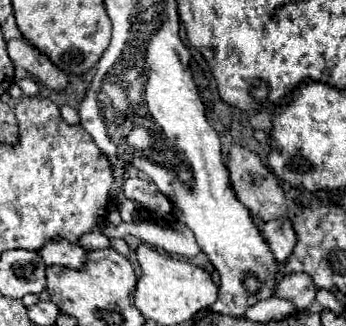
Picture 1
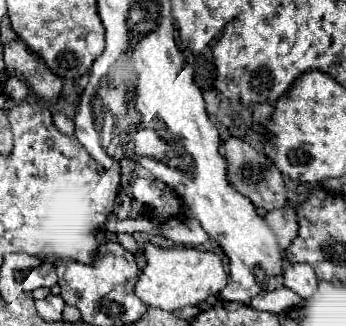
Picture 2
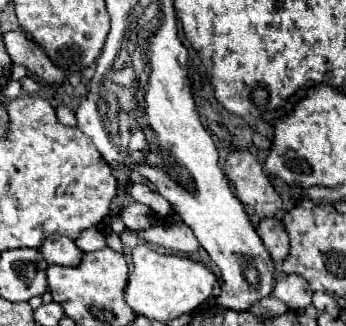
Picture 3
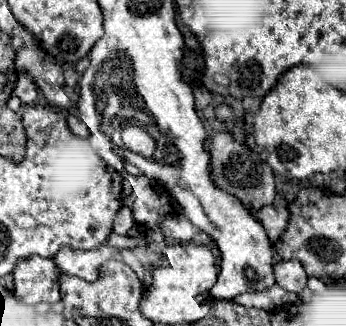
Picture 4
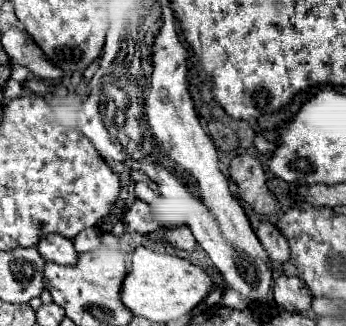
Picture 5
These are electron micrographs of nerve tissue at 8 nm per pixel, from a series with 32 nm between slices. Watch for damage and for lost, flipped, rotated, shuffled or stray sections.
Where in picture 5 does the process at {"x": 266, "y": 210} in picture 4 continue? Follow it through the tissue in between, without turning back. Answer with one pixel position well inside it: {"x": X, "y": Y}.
{"x": 267, "y": 233}

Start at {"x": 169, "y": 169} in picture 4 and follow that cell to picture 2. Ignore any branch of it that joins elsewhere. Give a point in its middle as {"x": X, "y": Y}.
{"x": 144, "y": 79}

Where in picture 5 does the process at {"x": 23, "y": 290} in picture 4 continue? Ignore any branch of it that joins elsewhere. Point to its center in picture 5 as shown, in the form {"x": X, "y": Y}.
{"x": 17, "y": 277}

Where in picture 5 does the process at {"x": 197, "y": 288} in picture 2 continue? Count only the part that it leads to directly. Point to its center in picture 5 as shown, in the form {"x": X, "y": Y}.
{"x": 162, "y": 288}

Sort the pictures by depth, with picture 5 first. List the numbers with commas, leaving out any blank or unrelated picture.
5, 3, 1, 2, 4

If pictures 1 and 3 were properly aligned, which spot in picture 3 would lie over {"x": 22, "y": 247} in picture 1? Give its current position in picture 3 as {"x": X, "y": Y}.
{"x": 25, "y": 245}

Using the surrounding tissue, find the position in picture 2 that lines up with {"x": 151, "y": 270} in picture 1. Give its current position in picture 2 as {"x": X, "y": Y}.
{"x": 153, "y": 260}

